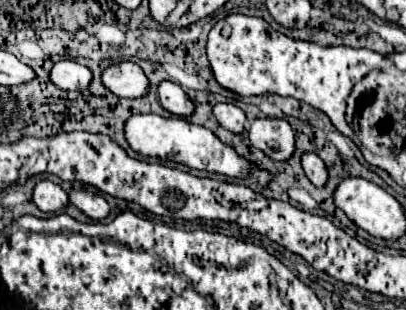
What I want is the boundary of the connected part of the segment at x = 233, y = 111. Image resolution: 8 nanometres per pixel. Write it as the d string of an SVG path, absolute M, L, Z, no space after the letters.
M218 103L214 107L214 115L218 123L232 133L242 133L246 127L246 113L232 103Z

